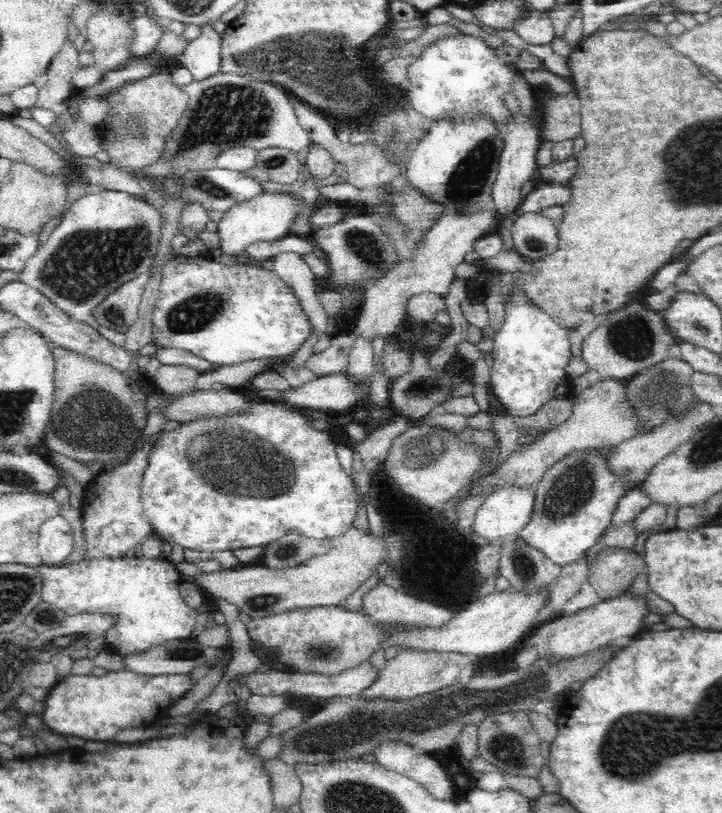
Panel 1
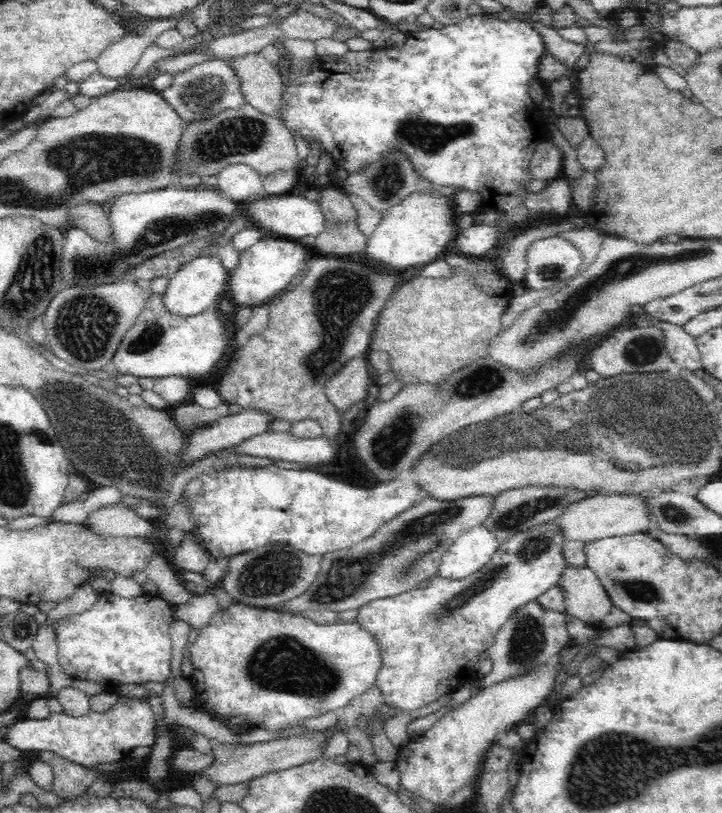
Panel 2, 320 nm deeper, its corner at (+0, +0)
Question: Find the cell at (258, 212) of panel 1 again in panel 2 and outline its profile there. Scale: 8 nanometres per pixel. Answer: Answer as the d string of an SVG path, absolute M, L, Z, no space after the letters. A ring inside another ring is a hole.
M200 254L184 263L175 275L169 277L164 301L173 312L180 313L181 316L194 316L194 313L206 312L217 304L218 296L225 291L230 272L220 255Z

